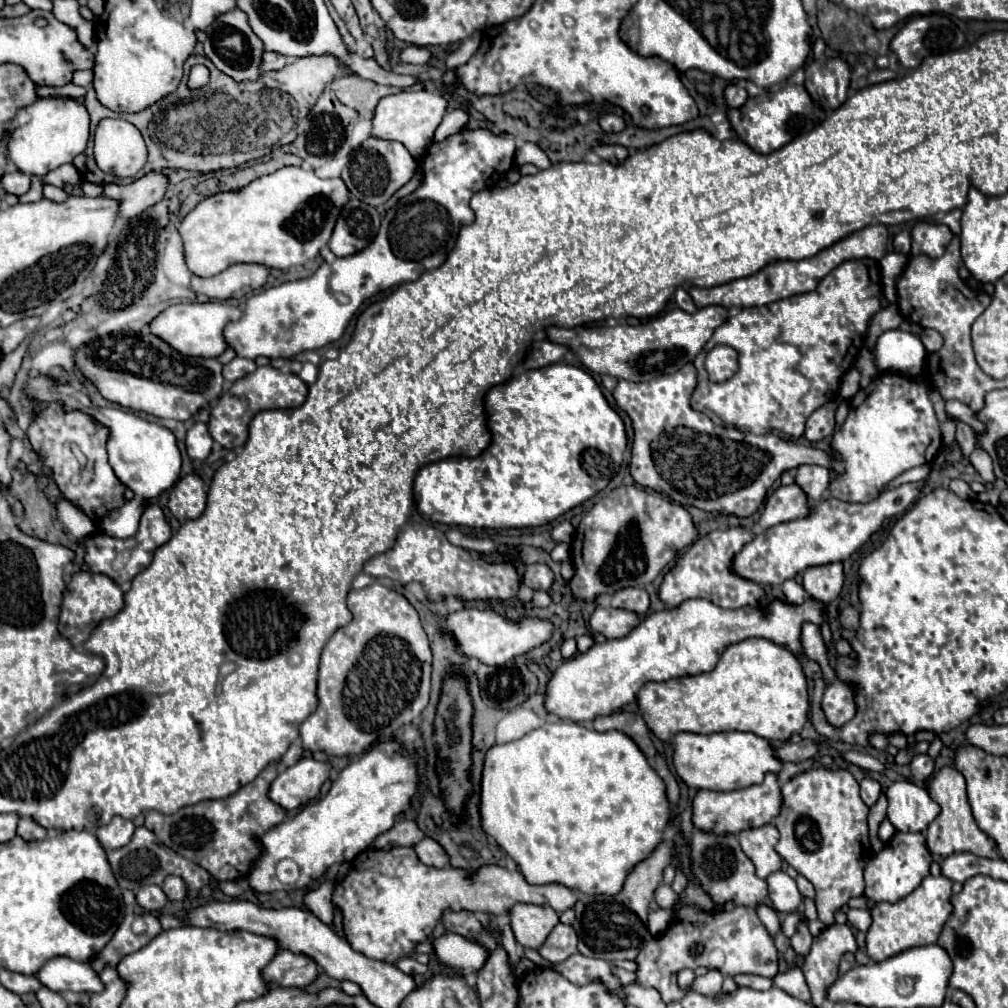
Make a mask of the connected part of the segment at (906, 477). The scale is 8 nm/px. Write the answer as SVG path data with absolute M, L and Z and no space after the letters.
M922 465L915 468L912 468L903 474L900 477L896 477L886 486L886 489L896 488L905 483L918 482L925 479L930 472L929 465Z

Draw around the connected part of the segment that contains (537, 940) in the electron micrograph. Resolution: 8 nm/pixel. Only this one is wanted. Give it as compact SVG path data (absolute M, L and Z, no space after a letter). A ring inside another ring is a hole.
M514 905L510 925L516 941L526 949L540 949L550 931L560 923L558 913L548 905Z

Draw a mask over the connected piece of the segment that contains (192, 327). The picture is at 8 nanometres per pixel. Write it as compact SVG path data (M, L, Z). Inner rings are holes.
M208 301L208 303L186 303L186 305L172 305L166 311L162 311L156 319L150 321L150 331L152 335L160 337L166 341L174 351L186 355L186 357L218 357L224 349L224 337L222 329L230 321L238 321L242 317L242 311L238 307L218 303L218 301Z

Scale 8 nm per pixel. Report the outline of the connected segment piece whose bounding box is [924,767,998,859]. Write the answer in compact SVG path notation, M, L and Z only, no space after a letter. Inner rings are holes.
M942 767L940 771L936 771L928 783L928 793L930 797L940 805L940 815L928 825L926 829L926 847L932 855L940 855L940 857L948 857L952 853L974 853L980 857L988 857L988 859L996 859L998 857L998 849L996 843L984 833L980 831L980 827L976 825L974 817L970 815L970 803L966 797L966 779L964 775L954 769L954 767Z

